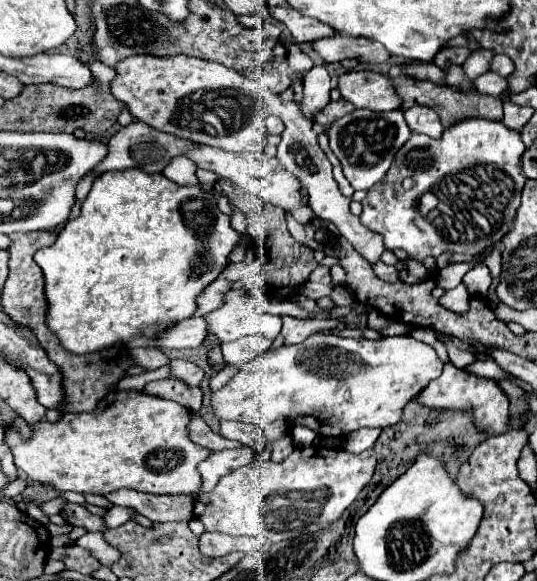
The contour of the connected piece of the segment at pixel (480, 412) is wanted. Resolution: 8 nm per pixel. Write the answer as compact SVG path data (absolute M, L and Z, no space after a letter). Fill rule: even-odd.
M413 329L411 336L416 340L430 344L437 351L439 358L444 362L444 373L434 379L420 395L418 401L426 407L434 407L434 409L458 409L458 411L466 411L470 409L474 413L474 419L478 423L480 429L484 429L490 437L492 435L500 435L504 431L508 431L508 397L502 393L502 389L498 387L496 381L486 379L486 377L478 377L472 375L468 371L456 369L448 359L446 346L437 340L436 332L432 329Z

